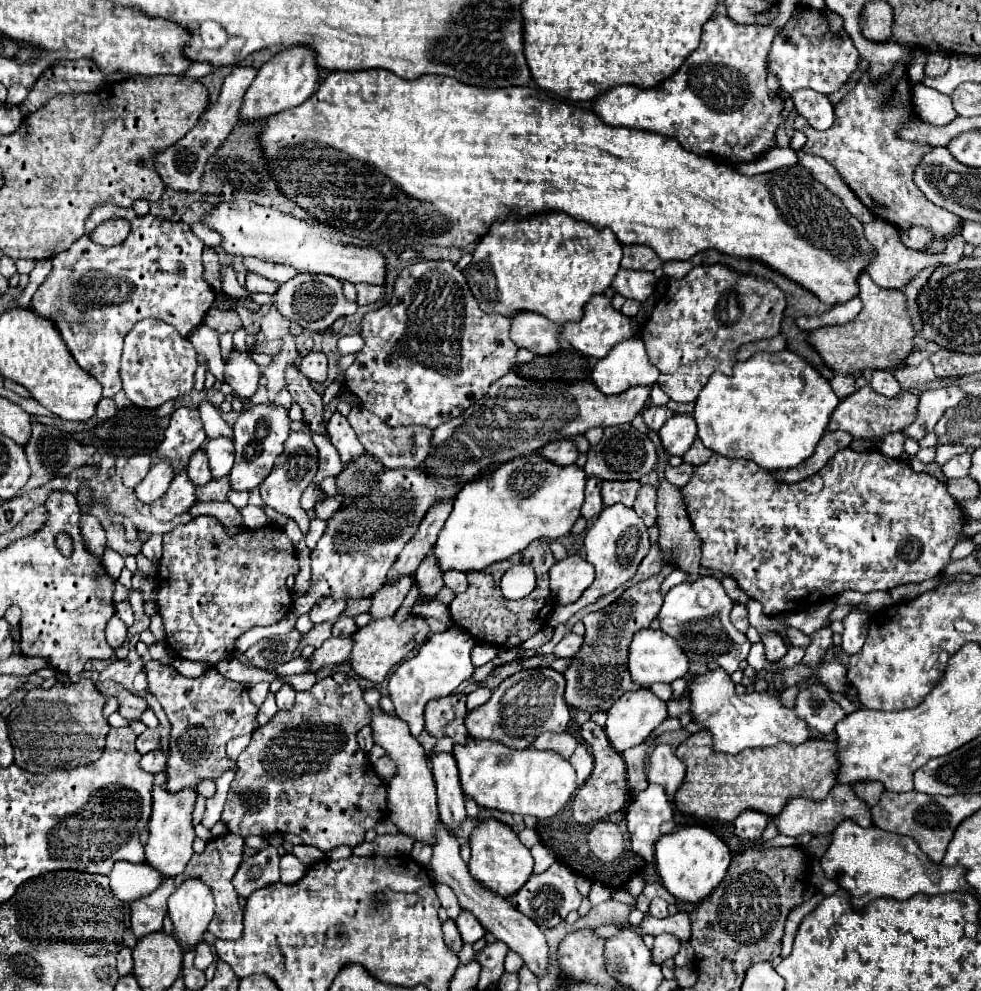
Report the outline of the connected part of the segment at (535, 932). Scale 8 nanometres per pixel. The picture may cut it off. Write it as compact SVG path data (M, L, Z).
M438 821L438 835L434 835L434 855L432 855L432 863L430 863L430 877L436 883L446 883L448 887L452 887L460 901L460 907L470 909L498 941L506 943L512 951L516 951L532 973L536 973L536 975L546 973L548 947L546 947L542 929L532 919L528 919L526 915L516 911L508 899L502 899L500 895L486 891L486 887L478 887L478 883L474 883L474 877L470 875L468 865L460 857L460 841L458 841L456 833L450 831L448 827L444 827L444 823L440 823L440 821Z

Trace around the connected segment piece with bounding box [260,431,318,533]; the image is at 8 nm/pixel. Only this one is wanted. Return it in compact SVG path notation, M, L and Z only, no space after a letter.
M300 431L300 433L292 433L286 443L284 443L284 453L276 459L276 465L272 469L272 473L260 483L260 495L262 501L272 507L278 513L284 513L292 519L298 521L302 533L308 531L308 523L310 517L306 513L306 509L302 509L300 505L300 497L304 493L304 489L310 485L310 479L314 479L314 471L318 471L318 449L312 443L310 435Z

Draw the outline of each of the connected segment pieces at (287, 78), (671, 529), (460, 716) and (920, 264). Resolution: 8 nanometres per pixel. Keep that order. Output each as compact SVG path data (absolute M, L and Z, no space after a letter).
M290 47L274 55L268 63L264 63L252 81L250 89L244 95L244 105L240 117L244 121L264 119L268 115L276 115L286 109L294 109L302 105L318 87L318 63L310 47Z
M648 431L648 437L652 439L652 443L656 445L658 451L658 527L660 527L660 547L666 551L668 561L676 563L680 569L688 571L688 581L692 581L698 573L700 573L700 563L698 563L698 533L694 531L694 525L690 523L690 517L686 515L686 503L682 503L682 493L680 487L676 489L670 481L666 481L664 477L664 469L668 467L668 455L662 447L662 441L658 437L656 431Z
M454 693L454 695L446 695L446 697L440 697L440 699L434 699L426 705L426 731L434 737L452 737L454 743L466 743L466 737L468 737L468 731L464 727L464 717L468 713L466 709L466 701L464 701L466 693Z
M872 221L868 225L864 225L864 235L866 235L866 241L874 247L874 255L870 257L870 263L866 265L866 273L874 279L876 285L880 287L886 287L886 289L900 289L904 287L920 269L924 267L930 267L930 265L950 265L950 263L958 263L958 259L964 255L964 239L960 235L956 235L942 253L938 255L924 255L920 251L914 251L910 247L906 247L898 235L898 231L886 223L886 221Z

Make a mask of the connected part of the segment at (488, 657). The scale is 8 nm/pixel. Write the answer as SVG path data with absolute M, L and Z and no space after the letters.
M478 643L478 647L474 647L474 653L472 653L472 663L476 667L480 665L486 665L486 663L492 663L500 653L500 647L498 645L488 645L488 643Z

